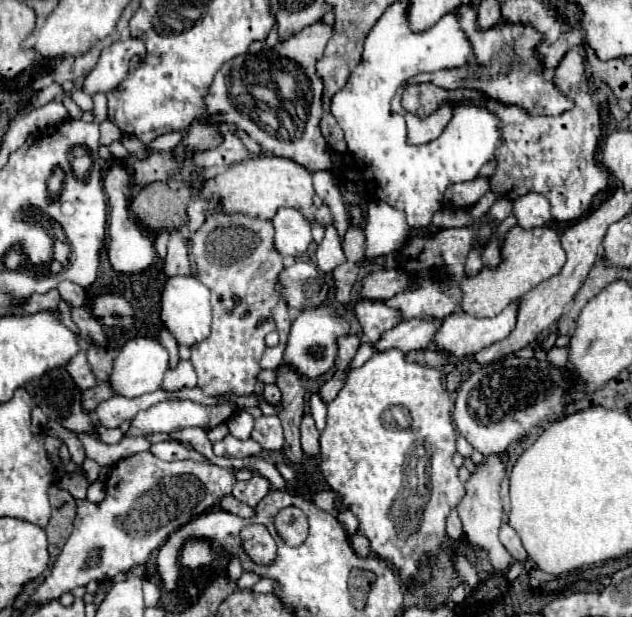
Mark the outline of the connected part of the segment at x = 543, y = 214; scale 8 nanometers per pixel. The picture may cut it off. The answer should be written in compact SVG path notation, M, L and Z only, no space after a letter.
M530 192L514 200L514 210L512 210L518 226L524 230L544 226L552 216L548 210L548 200L542 194Z

